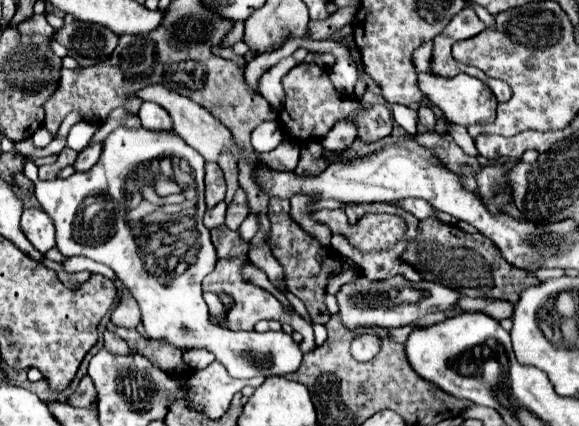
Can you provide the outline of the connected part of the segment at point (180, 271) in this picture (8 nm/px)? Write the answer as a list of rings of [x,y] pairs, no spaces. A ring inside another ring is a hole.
[[[118,128],[116,132],[112,132],[106,140],[104,140],[104,150],[100,160],[88,170],[88,172],[76,172],[68,178],[56,178],[50,182],[44,180],[36,180],[36,198],[40,202],[40,208],[52,218],[54,228],[56,228],[56,246],[62,252],[62,256],[86,256],[92,258],[96,262],[102,262],[106,266],[110,266],[118,280],[128,288],[128,292],[136,298],[140,312],[142,312],[142,326],[146,330],[146,336],[152,340],[162,340],[168,342],[176,348],[184,348],[184,350],[194,350],[194,348],[206,348],[208,352],[212,352],[216,356],[216,360],[220,364],[226,366],[228,374],[232,378],[254,378],[254,376],[284,376],[290,372],[296,372],[300,362],[302,362],[302,352],[298,348],[298,344],[292,340],[290,334],[286,332],[232,332],[226,330],[218,324],[214,324],[210,320],[210,310],[202,298],[202,288],[200,282],[202,278],[212,272],[218,256],[216,250],[210,242],[210,232],[204,226],[196,226],[194,216],[184,216],[184,218],[142,218],[140,222],[128,222],[126,224],[126,208],[124,208],[124,178],[136,170],[136,166],[148,162],[154,158],[154,152],[166,152],[166,150],[180,150],[180,148],[188,148],[174,132],[148,132],[144,128],[138,130],[126,130],[126,128]],[[152,220],[158,222],[158,226],[170,226],[174,222],[182,222],[182,226],[196,226],[194,232],[200,232],[200,236],[182,236],[180,240],[176,238],[176,242],[172,244],[164,244],[162,248],[166,250],[158,250],[158,252],[148,252],[142,250],[138,246],[138,242],[146,242],[146,238],[152,236]]]

